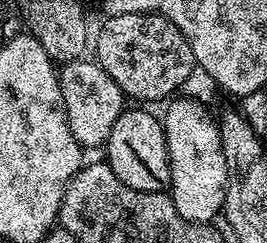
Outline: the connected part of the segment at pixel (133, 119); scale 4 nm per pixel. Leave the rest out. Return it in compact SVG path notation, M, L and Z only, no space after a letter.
M124 109L116 118L105 143L105 161L111 171L129 188L141 192L163 192L171 185L169 152L165 144L163 123L158 117L150 114L150 109Z

